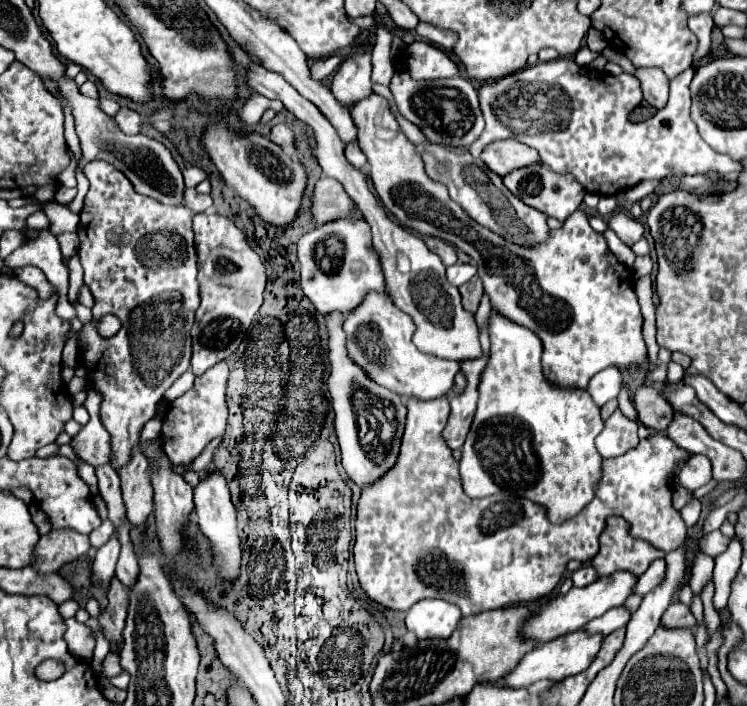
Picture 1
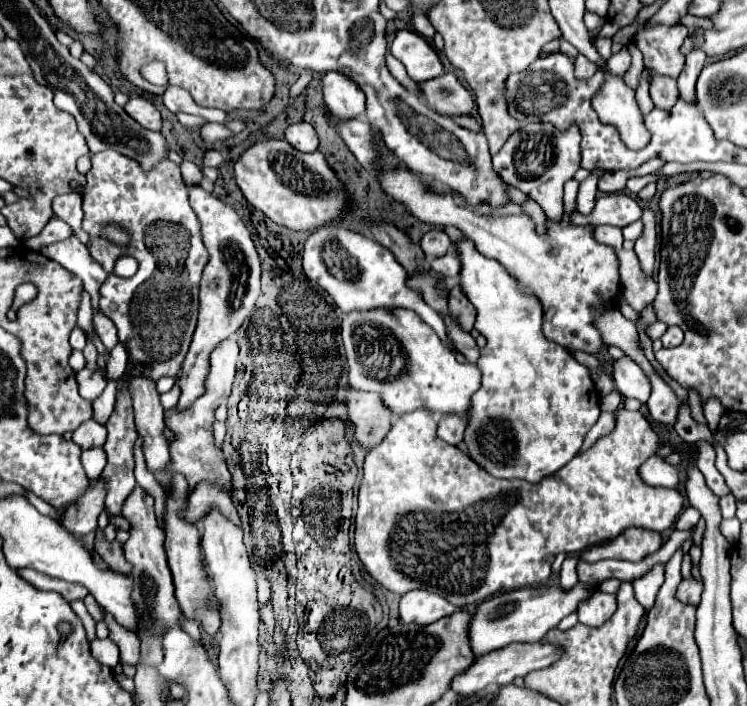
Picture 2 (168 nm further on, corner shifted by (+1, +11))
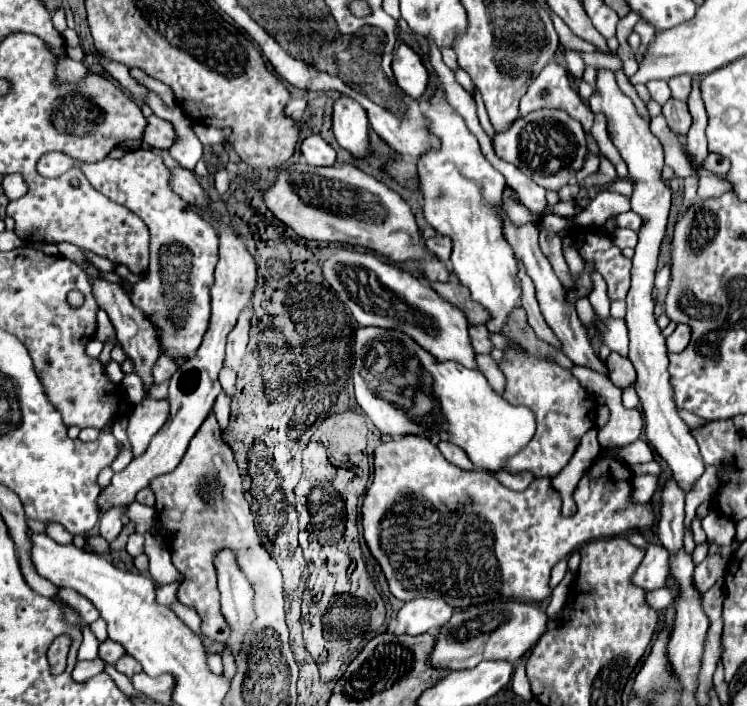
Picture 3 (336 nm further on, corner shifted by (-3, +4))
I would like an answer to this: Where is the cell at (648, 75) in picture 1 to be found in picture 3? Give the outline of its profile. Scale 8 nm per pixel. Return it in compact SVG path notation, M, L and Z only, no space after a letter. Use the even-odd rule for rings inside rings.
M670 98L664 106L662 106L662 114L668 122L668 126L680 134L688 132L690 124L692 124L692 118L690 118L690 112L688 112L688 106L686 102L682 100L676 100L676 98Z

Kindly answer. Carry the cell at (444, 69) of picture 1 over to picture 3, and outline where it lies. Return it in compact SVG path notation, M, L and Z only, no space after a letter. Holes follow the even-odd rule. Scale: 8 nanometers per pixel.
M400 44L398 50L394 52L392 70L394 70L398 86L408 96L420 98L420 96L426 94L428 78L430 78L428 70L426 70L422 58L408 44Z

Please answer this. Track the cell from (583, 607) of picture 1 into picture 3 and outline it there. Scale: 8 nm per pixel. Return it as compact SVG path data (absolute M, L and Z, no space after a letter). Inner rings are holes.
M494 600L482 606L456 610L448 624L442 626L438 642L430 656L434 668L466 670L478 666L482 660L508 660L518 664L522 656L542 638L548 630L548 614L534 602Z

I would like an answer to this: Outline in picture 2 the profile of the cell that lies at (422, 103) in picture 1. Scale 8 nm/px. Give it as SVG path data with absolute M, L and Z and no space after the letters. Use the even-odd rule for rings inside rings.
M444 73L432 81L420 83L426 101L442 115L468 115L474 109L474 99L454 73Z

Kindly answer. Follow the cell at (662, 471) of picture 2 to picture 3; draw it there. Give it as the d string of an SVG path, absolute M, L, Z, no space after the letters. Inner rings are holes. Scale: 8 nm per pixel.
M640 474L632 480L632 486L634 486L634 492L632 492L634 500L648 502L660 488L660 480L658 480L658 476L652 476L652 474Z

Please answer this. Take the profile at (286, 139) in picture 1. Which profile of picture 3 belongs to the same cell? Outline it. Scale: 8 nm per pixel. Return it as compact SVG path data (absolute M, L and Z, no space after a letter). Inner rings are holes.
M310 134L302 140L302 156L312 166L332 166L336 162L336 152L318 134Z

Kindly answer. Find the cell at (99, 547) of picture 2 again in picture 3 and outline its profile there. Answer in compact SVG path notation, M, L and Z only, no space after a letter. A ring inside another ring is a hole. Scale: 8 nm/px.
M92 536L92 538L88 538L88 544L90 544L90 548L92 548L96 554L108 554L108 552L110 552L110 544L108 544L102 536Z

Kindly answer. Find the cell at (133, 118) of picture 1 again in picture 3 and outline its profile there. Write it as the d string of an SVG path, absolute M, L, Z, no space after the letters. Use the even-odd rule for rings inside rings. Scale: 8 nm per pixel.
M148 116L148 128L144 128L142 140L154 148L168 150L174 144L174 128L170 122L160 120L158 116Z

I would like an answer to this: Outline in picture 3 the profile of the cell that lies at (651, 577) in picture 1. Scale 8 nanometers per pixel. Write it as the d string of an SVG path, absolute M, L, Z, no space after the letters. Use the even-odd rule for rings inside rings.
M660 588L656 592L648 592L646 598L648 598L648 604L654 610L666 610L670 606L670 602L672 602L672 592L668 588Z

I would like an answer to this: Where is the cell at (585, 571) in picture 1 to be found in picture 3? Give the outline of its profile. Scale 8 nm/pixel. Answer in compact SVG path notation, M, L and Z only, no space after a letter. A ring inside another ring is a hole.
M632 532L629 542L645 550L645 557L632 576L632 584L644 590L662 588L668 576L669 553L662 544L649 543L640 532Z

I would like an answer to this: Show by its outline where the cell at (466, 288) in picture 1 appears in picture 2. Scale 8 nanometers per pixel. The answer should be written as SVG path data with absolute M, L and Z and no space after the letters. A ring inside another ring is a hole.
M454 285L450 289L450 295L448 295L448 311L458 321L460 329L470 331L474 327L476 309L472 309L472 303L464 297L464 293L460 293L460 287L458 285Z

